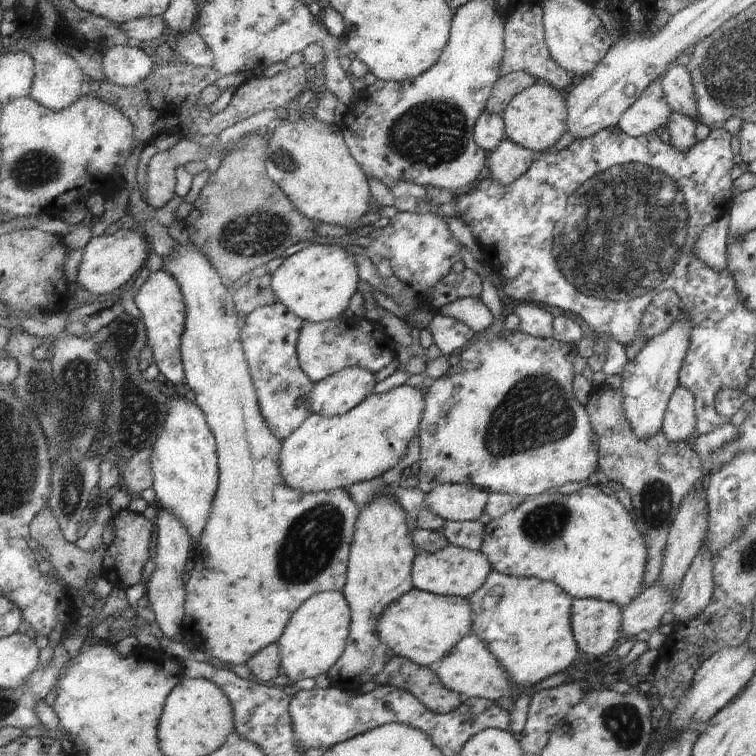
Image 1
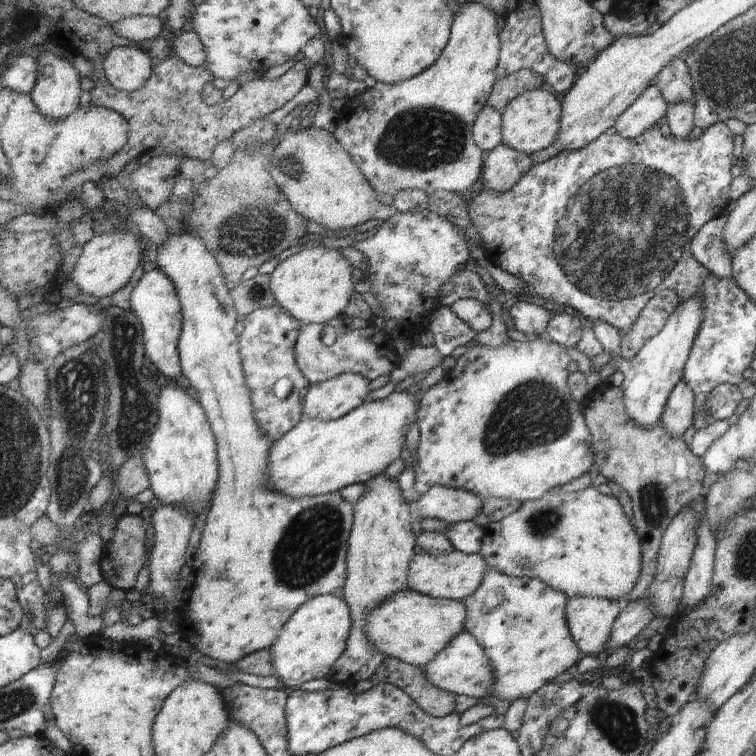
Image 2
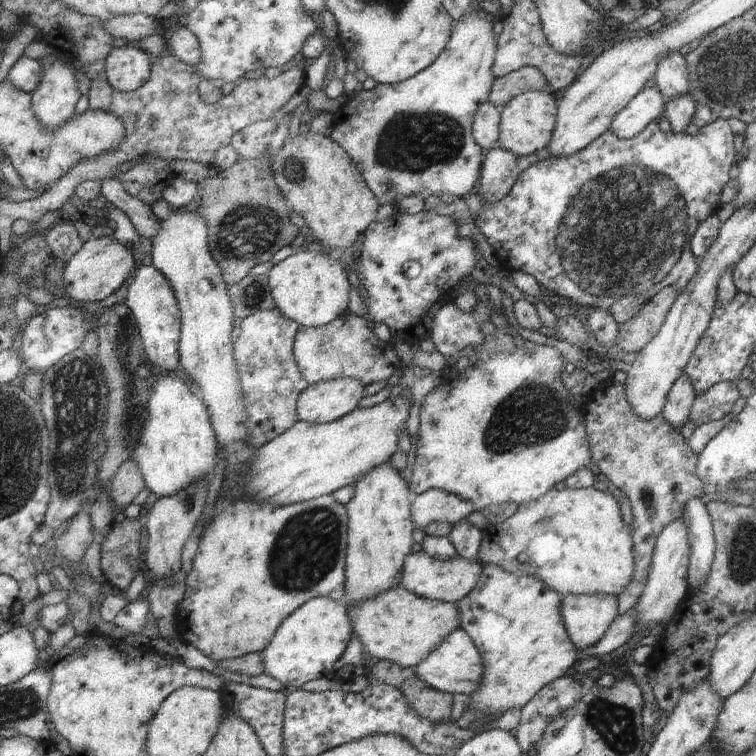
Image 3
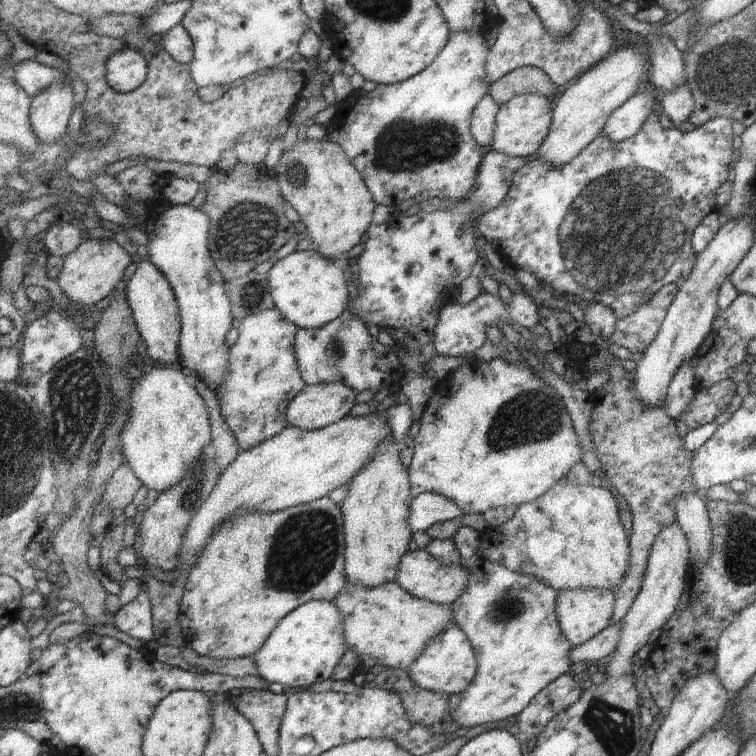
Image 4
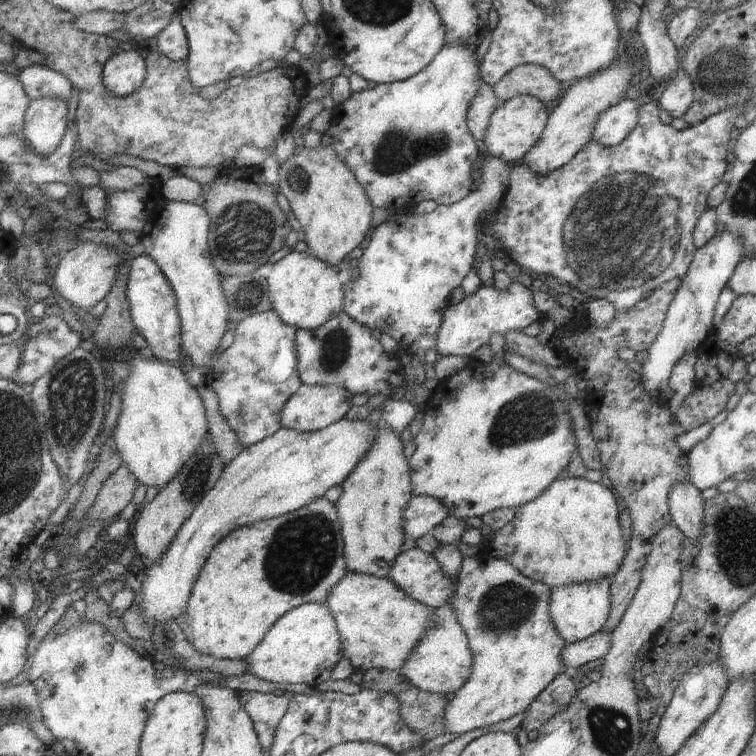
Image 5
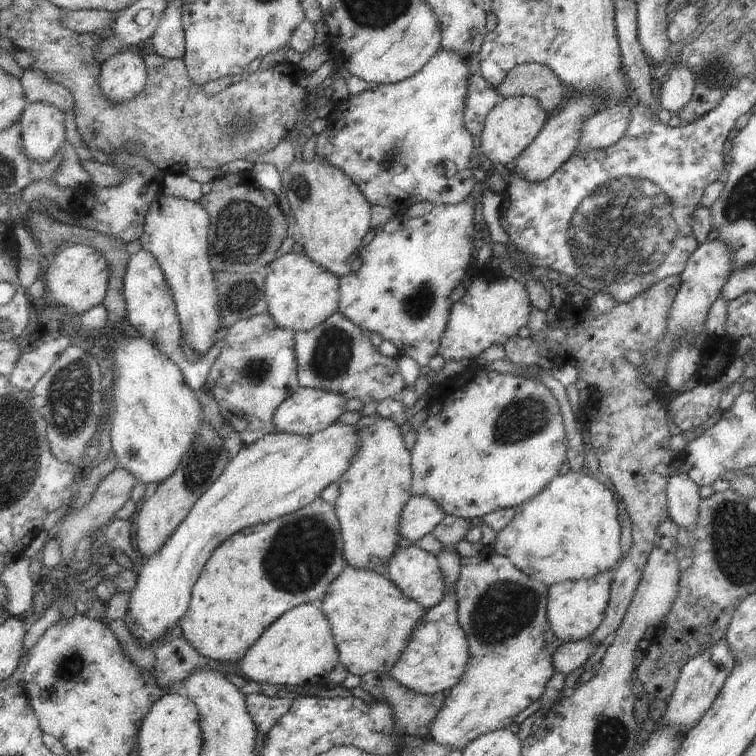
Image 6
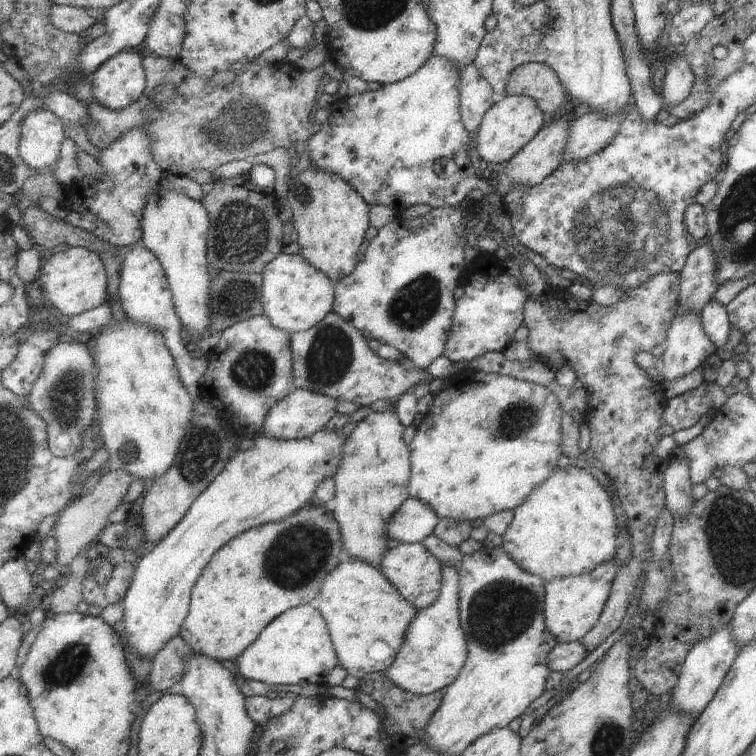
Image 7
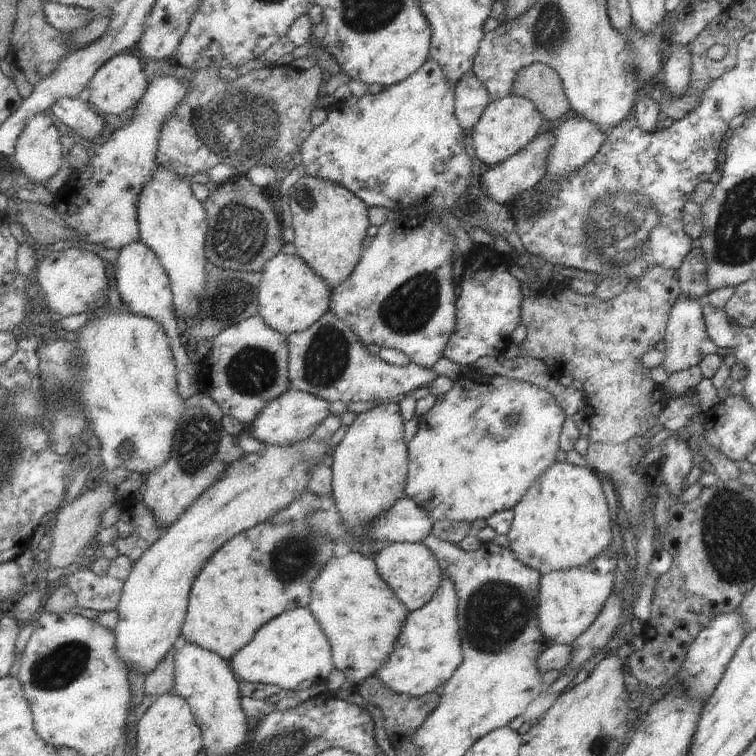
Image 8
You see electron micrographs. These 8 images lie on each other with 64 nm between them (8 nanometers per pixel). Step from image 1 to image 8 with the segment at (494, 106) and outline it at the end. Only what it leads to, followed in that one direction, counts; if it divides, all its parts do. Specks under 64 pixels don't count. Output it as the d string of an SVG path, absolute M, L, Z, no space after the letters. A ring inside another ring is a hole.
M532 63L520 69L510 92L535 103L547 125L557 123L572 113L561 78L544 63Z

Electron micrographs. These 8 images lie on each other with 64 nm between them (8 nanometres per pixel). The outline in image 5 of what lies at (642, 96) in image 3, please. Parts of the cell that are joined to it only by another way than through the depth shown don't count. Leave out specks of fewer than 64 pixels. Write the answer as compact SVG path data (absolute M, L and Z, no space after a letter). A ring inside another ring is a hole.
M625 99L610 107L597 119L592 139L604 146L620 144L637 125L641 105L633 99Z

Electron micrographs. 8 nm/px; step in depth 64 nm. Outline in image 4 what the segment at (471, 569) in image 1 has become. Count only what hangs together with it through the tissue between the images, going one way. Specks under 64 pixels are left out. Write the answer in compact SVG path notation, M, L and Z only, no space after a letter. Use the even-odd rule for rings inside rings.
M415 546L413 550L404 556L397 582L418 598L451 606L467 589L470 578L471 571L466 566L463 566L463 563L458 565L445 565L428 549L420 549Z

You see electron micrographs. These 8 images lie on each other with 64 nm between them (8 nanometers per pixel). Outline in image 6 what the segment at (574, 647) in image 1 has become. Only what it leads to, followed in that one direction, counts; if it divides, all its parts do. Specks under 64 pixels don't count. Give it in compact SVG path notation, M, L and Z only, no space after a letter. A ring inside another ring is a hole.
M484 545L480 554L460 557L460 574L456 594L459 625L470 643L470 660L462 680L449 693L447 704L432 729L434 740L443 745L464 748L484 733L504 729L544 692L556 672L553 654L563 643L550 628L547 619L547 587L542 581L529 577L519 567L498 555L493 545Z

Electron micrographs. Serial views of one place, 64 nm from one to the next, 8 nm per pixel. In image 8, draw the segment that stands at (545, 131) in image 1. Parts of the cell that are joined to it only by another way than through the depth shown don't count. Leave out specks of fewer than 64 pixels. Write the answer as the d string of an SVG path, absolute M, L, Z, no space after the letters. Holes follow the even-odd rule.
M508 94L501 99L494 99L484 109L478 122L472 128L472 150L474 156L482 162L499 165L513 154L523 149L536 135L548 126L535 103L526 97Z

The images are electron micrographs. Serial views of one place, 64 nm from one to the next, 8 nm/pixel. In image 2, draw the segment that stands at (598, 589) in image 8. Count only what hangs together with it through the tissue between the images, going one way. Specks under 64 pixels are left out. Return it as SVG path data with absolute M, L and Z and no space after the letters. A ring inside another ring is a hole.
M570 597L565 615L576 646L583 655L605 656L605 645L622 603L596 597Z

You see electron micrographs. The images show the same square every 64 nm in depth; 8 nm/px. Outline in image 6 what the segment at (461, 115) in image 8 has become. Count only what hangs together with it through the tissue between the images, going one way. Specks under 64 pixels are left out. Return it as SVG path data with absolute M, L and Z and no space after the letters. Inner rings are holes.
M472 57L468 62L472 62L472 90L467 94L468 114L463 114L463 121L468 122L467 129L478 137L483 131L484 119L501 97L496 88L481 75L480 61Z

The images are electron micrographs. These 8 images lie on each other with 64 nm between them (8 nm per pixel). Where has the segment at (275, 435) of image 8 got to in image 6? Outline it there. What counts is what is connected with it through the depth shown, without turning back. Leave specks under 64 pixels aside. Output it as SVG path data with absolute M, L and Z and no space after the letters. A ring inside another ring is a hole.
M301 387L277 410L277 430L310 436L326 430L346 414L348 399L334 391Z

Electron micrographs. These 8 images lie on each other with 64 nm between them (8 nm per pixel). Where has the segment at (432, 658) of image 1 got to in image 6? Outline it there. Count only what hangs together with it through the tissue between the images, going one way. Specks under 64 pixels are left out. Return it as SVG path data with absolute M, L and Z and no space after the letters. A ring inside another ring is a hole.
M350 564L332 583L326 598L319 605L331 618L341 662L352 674L361 677L373 672L391 673L428 612L417 600L405 595L391 578Z

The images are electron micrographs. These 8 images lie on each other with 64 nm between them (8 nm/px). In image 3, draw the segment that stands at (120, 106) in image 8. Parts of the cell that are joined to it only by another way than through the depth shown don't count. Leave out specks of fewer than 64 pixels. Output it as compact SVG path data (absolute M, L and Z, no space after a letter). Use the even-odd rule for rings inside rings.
M136 43L116 47L107 60L107 76L118 89L129 93L142 88L152 78L151 55Z

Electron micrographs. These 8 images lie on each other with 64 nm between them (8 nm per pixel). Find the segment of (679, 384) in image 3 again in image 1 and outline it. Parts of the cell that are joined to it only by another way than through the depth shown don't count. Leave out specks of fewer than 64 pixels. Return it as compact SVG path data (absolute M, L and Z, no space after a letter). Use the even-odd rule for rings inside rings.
M676 387L668 401L661 430L670 442L684 442L694 434L696 421L693 394L687 388Z

